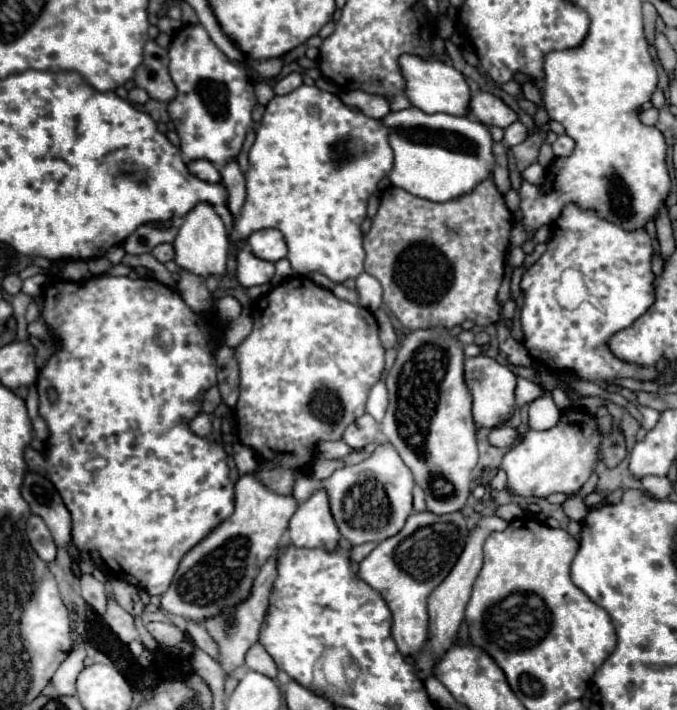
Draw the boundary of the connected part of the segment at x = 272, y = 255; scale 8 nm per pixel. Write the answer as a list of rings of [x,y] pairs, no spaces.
[[[274,228],[254,232],[248,238],[248,246],[254,256],[268,260],[268,262],[278,262],[278,260],[286,258],[286,254],[288,254],[288,246],[286,246],[282,234]]]

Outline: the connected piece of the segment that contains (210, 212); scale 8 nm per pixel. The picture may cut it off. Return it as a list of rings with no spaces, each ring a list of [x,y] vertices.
[[[198,202],[186,216],[178,230],[178,236],[174,238],[174,250],[176,258],[174,262],[180,268],[186,268],[198,276],[212,276],[212,274],[224,274],[226,260],[228,260],[228,232],[220,220],[220,216],[214,212],[214,208],[208,202]]]

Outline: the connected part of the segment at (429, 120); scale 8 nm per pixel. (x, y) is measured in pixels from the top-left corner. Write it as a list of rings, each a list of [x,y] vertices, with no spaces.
[[[418,108],[392,112],[384,118],[392,128],[388,140],[394,150],[394,168],[390,172],[392,186],[432,202],[448,202],[470,192],[478,182],[494,172],[492,136],[488,128],[468,116],[426,114]]]

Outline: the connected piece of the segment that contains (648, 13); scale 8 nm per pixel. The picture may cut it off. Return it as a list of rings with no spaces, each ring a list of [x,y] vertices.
[[[644,4],[644,32],[646,32],[646,38],[648,42],[652,44],[654,42],[654,24],[656,24],[656,10],[652,4]]]

